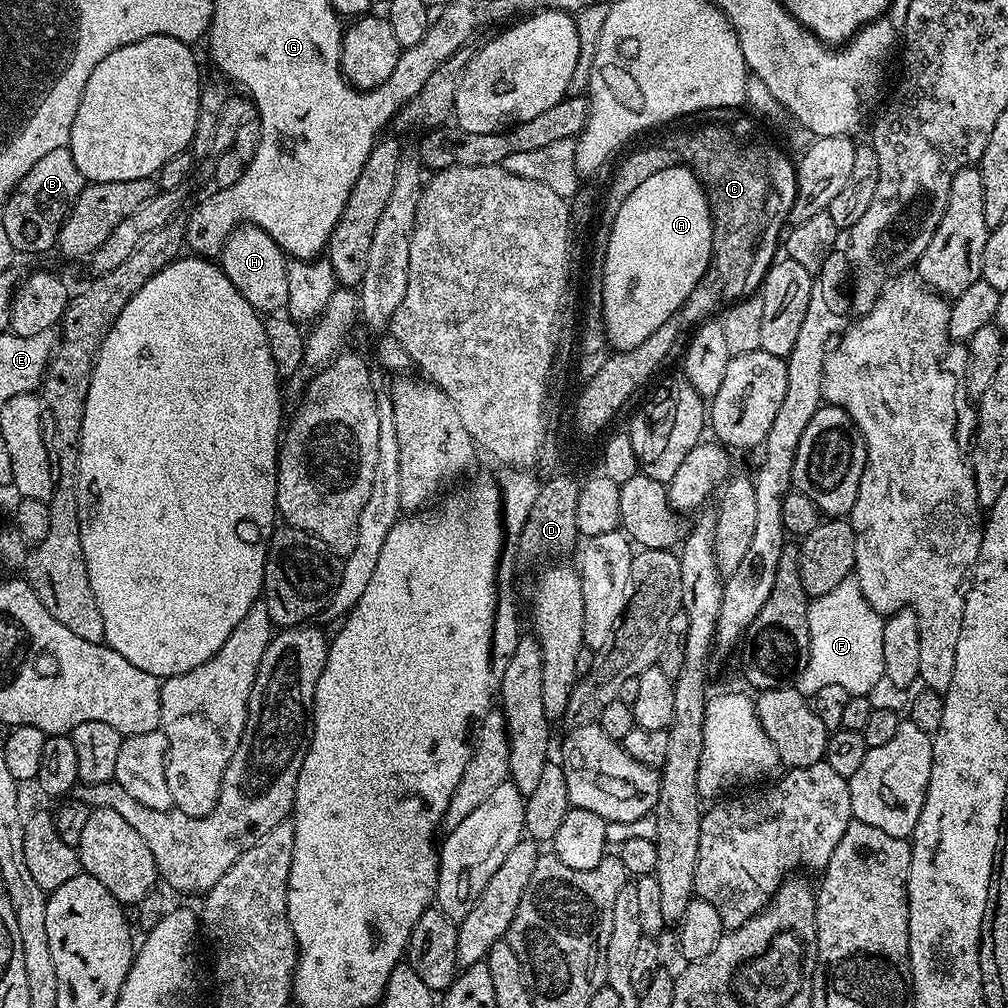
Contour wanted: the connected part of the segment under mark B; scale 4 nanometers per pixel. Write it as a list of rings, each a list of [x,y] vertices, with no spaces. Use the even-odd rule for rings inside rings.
[[[68,147],[50,150],[50,154],[34,162],[26,178],[18,182],[18,186],[9,194],[8,201],[2,205],[2,222],[6,226],[6,238],[10,238],[12,249],[17,253],[53,251],[60,227],[78,194],[82,194],[85,183],[82,170],[74,166],[74,154],[70,154]]]

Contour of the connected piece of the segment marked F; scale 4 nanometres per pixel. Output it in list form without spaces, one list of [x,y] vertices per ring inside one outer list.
[[[849,578],[838,582],[830,594],[822,594],[815,597],[808,606],[808,625],[810,626],[810,646],[808,658],[800,675],[796,677],[794,686],[803,696],[810,697],[816,690],[827,685],[839,685],[847,690],[850,696],[868,696],[871,688],[879,680],[885,679],[884,663],[882,662],[882,630],[884,629],[885,617],[875,612],[866,602],[862,590],[855,578]]]

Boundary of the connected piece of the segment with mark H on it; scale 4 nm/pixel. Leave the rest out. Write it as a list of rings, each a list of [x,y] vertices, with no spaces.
[[[242,224],[226,238],[218,257],[226,278],[234,282],[238,294],[250,302],[261,314],[276,314],[287,309],[287,268],[289,257],[280,249],[278,242],[252,224]]]

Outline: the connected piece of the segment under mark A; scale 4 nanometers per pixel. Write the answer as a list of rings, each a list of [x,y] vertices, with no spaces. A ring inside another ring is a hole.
[[[677,166],[666,170],[661,170],[658,174],[651,175],[635,187],[634,192],[623,202],[618,216],[614,218],[612,229],[610,230],[609,245],[606,248],[604,277],[602,278],[602,310],[604,311],[604,329],[608,335],[607,343],[613,349],[623,350],[637,347],[639,343],[646,341],[658,326],[662,326],[668,319],[675,317],[681,311],[685,302],[690,296],[690,292],[697,286],[699,280],[707,273],[709,262],[711,262],[711,236],[712,218],[711,206],[708,205],[707,194],[700,183],[700,179],[687,166]]]

